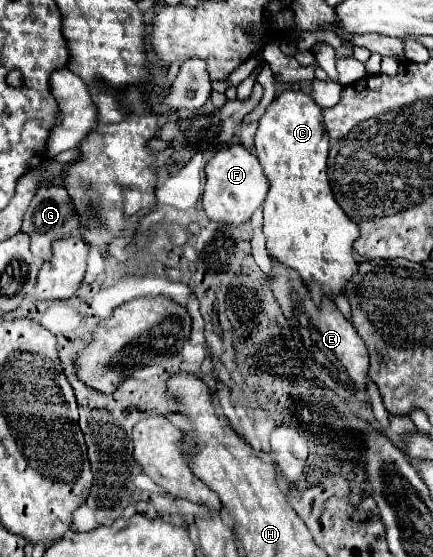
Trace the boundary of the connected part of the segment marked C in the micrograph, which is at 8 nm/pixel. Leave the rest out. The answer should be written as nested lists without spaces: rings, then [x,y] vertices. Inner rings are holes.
[[[287,89],[267,107],[265,115],[259,119],[259,129],[255,133],[255,153],[263,165],[269,179],[269,193],[263,203],[263,233],[267,237],[267,251],[285,267],[297,269],[311,291],[315,303],[321,295],[345,293],[345,283],[351,279],[357,267],[353,255],[353,241],[359,237],[359,227],[341,211],[333,199],[327,181],[327,155],[329,155],[329,135],[325,133],[321,107],[309,93]]]

